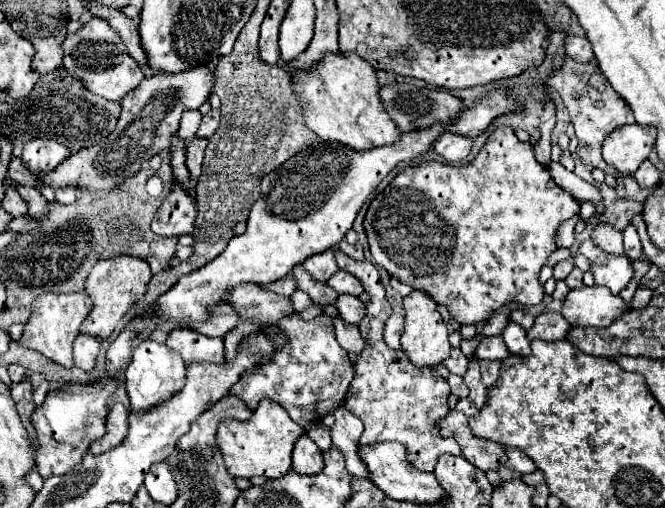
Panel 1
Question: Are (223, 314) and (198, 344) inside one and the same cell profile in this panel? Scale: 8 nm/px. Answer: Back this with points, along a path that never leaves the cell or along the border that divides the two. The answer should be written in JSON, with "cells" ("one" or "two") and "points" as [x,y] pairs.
{"cells":"two","points":[[188,327],[192,330],[197,331],[197,333],[206,335],[207,337],[223,338]]}

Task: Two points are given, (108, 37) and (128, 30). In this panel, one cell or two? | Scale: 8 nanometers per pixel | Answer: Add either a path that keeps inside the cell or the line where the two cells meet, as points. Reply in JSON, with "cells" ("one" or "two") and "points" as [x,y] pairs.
{"cells":"two","points":[[91,16],[106,19],[111,24],[111,27],[114,27],[115,31],[119,32],[129,55],[135,59],[143,70],[144,78]]}

